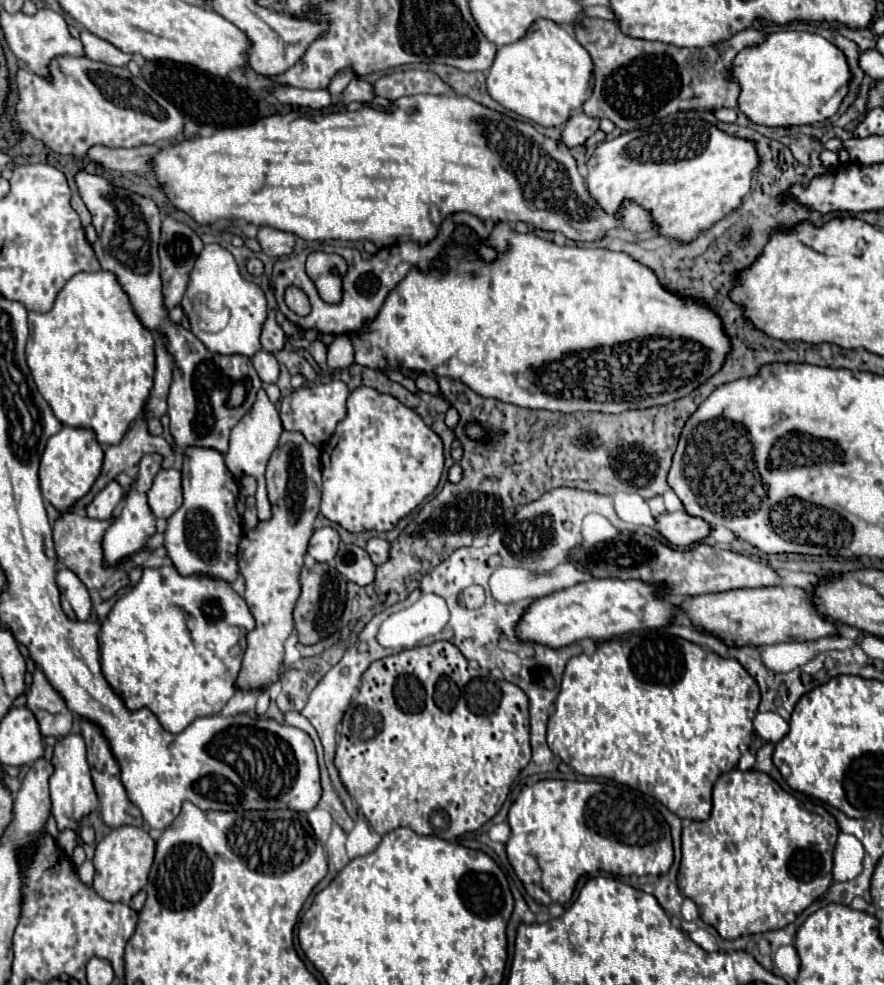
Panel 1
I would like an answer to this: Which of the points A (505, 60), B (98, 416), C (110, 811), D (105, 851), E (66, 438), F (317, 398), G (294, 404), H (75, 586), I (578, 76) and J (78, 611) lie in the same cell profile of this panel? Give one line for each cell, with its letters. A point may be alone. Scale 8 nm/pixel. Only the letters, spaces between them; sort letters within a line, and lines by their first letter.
A I
B
C
D
E
F G
H J

